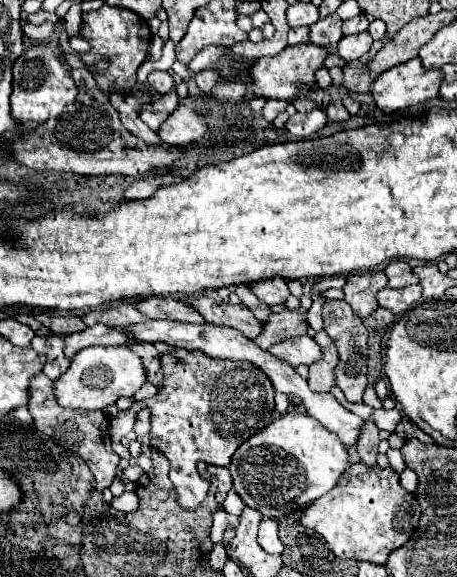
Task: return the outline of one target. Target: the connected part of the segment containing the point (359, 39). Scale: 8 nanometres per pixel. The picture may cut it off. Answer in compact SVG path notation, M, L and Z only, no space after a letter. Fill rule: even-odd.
M357 33L357 35L345 35L341 41L339 41L339 47L337 47L337 55L345 61L353 61L353 59L359 59L363 57L369 47L371 47L373 39L369 33Z

